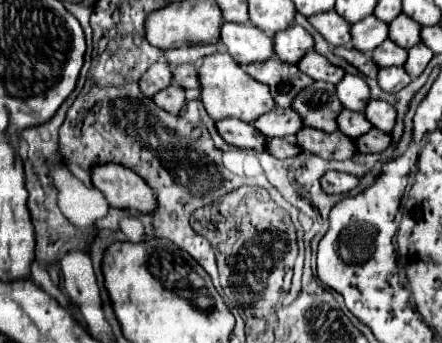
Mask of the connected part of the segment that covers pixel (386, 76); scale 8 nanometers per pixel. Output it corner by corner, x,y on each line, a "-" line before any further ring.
391,66
391,68
381,68
379,70
377,82
385,92
399,92
401,88
405,88
411,82
411,78
403,68
397,68
397,66
393,68

